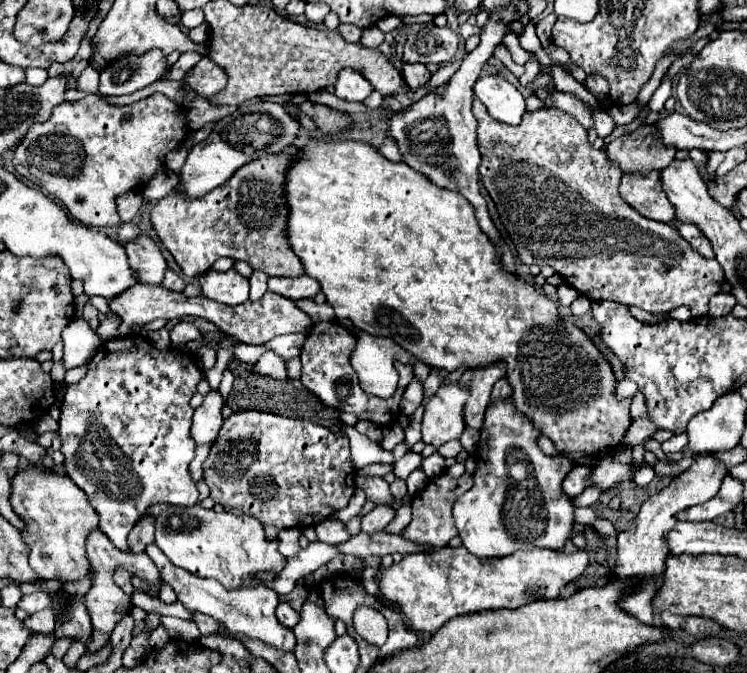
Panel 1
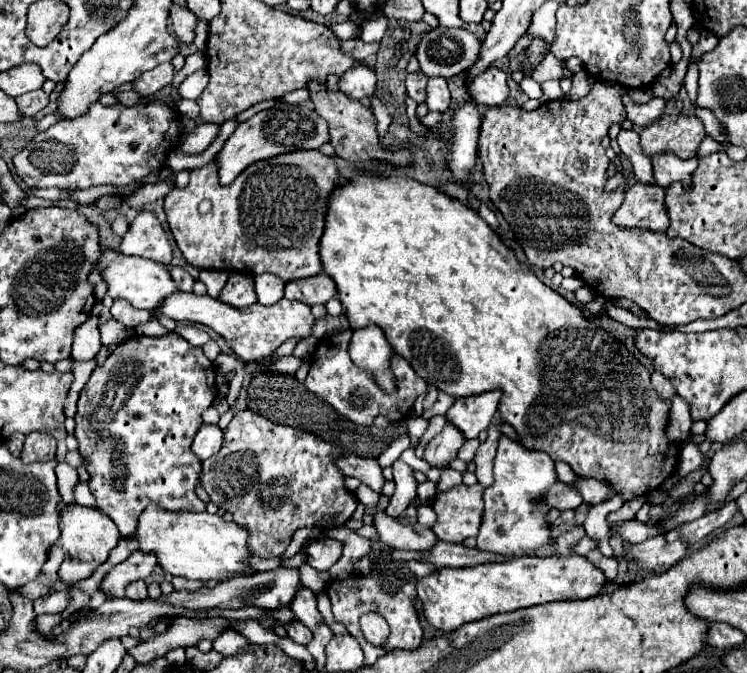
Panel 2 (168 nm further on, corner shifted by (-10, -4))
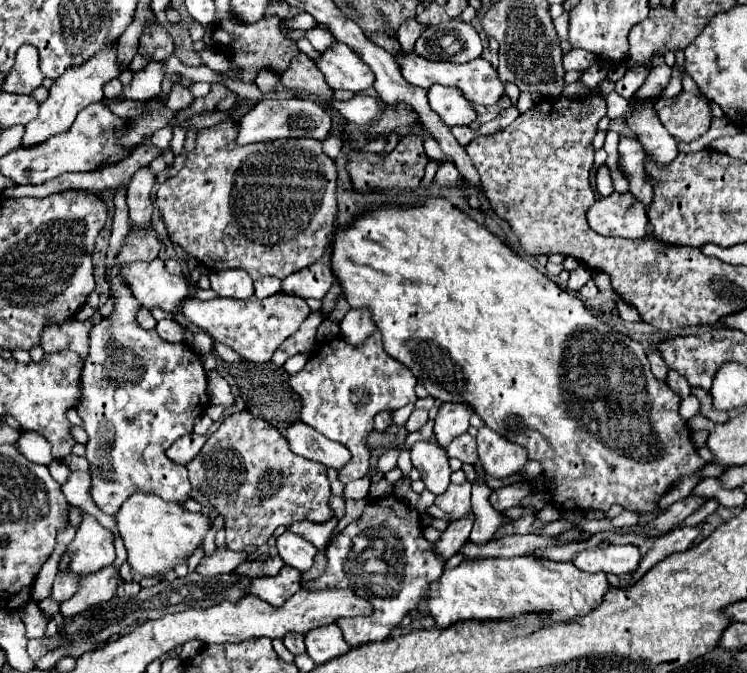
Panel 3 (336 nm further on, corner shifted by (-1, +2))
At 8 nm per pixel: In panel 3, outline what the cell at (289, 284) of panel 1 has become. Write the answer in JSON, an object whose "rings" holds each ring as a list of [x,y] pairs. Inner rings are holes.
{"rings":[[[313,263],[307,269],[287,275],[281,281],[281,291],[303,299],[309,299],[309,297],[323,299],[333,283],[335,283],[335,275],[331,267],[325,263]]]}

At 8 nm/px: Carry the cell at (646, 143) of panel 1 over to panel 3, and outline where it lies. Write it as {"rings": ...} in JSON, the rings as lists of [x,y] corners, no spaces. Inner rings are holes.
{"rings":[[[685,91],[673,99],[659,97],[655,113],[659,115],[663,127],[669,127],[669,133],[683,143],[699,139],[709,129],[713,119],[707,103]]]}

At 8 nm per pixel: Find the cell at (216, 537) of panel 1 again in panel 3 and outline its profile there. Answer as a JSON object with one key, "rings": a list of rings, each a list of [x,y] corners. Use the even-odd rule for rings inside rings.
{"rings":[[[151,493],[131,495],[131,499],[123,503],[115,519],[127,549],[127,561],[131,569],[143,577],[161,575],[185,563],[197,551],[197,547],[201,547],[211,527],[211,521],[207,515],[187,511],[181,505],[167,503]]]}

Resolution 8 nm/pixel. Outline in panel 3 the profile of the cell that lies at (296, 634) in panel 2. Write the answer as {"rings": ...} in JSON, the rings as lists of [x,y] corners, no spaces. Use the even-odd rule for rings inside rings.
{"rings":[[[291,633],[291,635],[285,635],[285,637],[283,637],[283,641],[285,641],[285,647],[287,647],[293,655],[305,653],[305,635]]]}

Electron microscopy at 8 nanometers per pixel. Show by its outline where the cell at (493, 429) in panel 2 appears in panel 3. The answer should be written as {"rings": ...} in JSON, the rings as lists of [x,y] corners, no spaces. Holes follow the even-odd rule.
{"rings":[[[481,461],[475,463],[475,471],[477,471],[477,479],[473,479],[473,501],[471,501],[475,523],[469,539],[475,543],[487,543],[495,537],[495,531],[503,525],[503,515],[495,511],[489,503],[491,489],[485,483],[485,471],[481,467]]]}

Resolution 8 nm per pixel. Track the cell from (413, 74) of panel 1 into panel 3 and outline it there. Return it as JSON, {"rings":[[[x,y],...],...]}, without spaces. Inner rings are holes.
{"rings":[[[431,85],[427,91],[431,109],[441,117],[441,121],[449,127],[453,125],[469,125],[475,119],[475,109],[455,87]]]}

